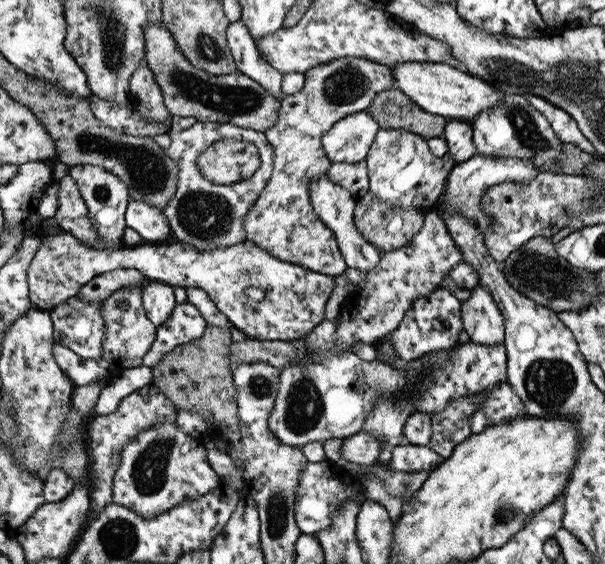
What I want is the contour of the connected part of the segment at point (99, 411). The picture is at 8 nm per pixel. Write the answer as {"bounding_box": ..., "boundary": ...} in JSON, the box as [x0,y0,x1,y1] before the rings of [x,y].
{"bounding_box":[93,365,153,417],"boundary":[[[141,365],[141,367],[133,367],[129,371],[125,371],[125,369],[117,371],[111,385],[101,391],[97,405],[93,409],[93,415],[97,415],[97,417],[111,415],[127,395],[143,389],[145,385],[153,385],[153,373],[149,367]]]}

